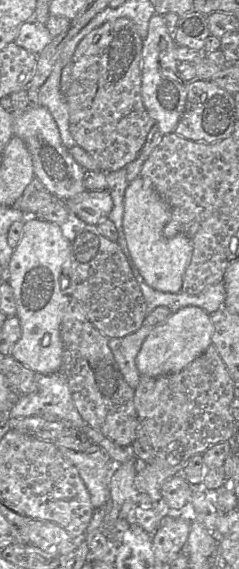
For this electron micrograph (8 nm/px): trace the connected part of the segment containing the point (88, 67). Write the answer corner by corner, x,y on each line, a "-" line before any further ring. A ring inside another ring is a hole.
127,17
105,22
93,29
77,46
72,57
71,85
66,93
70,132
105,173
125,168
146,143
155,120
148,114
141,95
143,39

